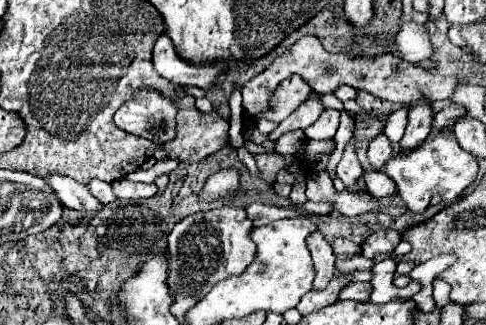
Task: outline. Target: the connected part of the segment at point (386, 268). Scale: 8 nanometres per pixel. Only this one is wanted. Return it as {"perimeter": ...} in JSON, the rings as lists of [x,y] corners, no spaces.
{"perimeter":[[[383,260],[379,264],[375,264],[371,268],[371,280],[369,284],[373,286],[373,292],[369,296],[369,302],[373,304],[381,304],[381,302],[389,302],[395,296],[399,298],[411,298],[415,292],[421,290],[421,284],[409,284],[407,288],[395,288],[393,286],[393,274],[395,274],[395,260]]]}

